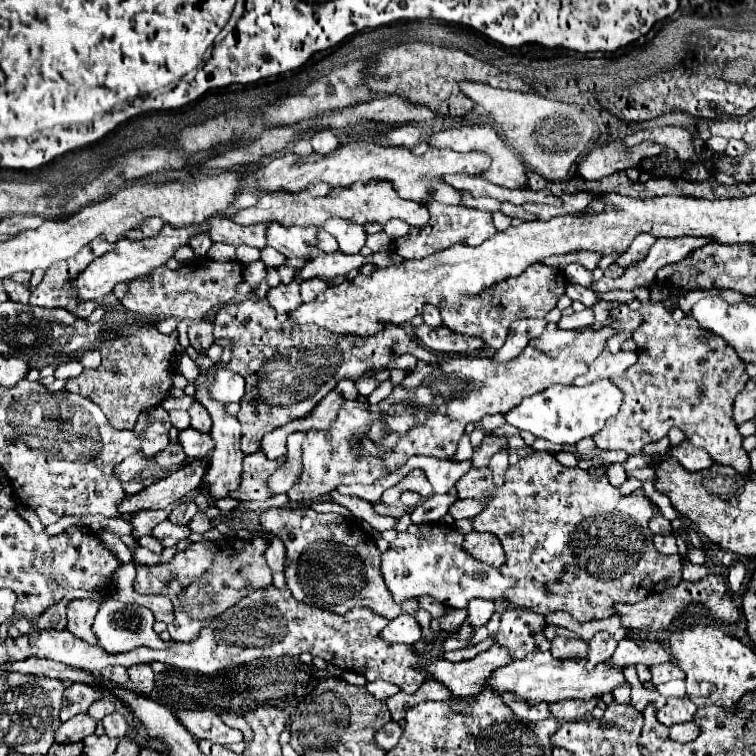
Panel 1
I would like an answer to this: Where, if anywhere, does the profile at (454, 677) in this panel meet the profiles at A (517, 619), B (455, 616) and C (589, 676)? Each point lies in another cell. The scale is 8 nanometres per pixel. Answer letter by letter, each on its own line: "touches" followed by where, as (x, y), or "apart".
A: touches (507, 650)
B: apart
C: touches (494, 670)

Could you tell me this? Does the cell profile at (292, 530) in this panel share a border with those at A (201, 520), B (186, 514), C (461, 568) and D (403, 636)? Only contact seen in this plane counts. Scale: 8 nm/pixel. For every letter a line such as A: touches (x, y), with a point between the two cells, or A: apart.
A: apart
B: apart
C: touches (388, 588)
D: touches (399, 615)

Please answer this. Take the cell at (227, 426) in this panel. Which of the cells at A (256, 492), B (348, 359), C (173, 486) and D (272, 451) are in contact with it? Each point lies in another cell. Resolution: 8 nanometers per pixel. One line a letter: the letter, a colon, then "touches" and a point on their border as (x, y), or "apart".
A: touches (240, 476)
B: touches (241, 435)
C: touches (204, 474)
D: apart

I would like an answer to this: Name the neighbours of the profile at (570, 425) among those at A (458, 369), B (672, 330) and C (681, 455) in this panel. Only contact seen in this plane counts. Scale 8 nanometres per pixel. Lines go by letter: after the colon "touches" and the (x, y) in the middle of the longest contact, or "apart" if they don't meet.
A: touches (537, 393)
B: touches (619, 407)
C: apart

